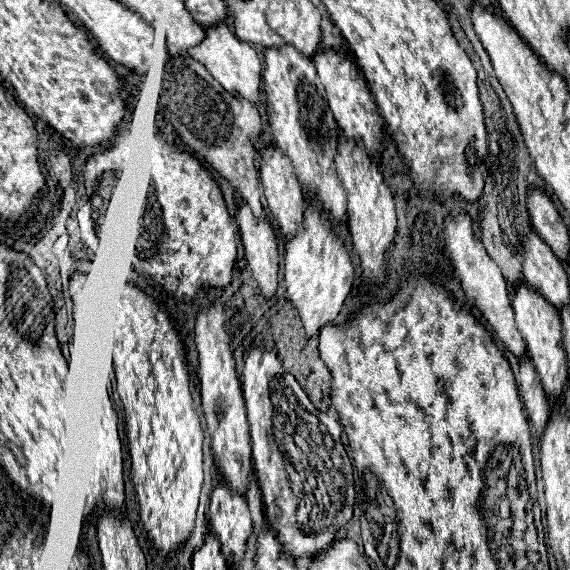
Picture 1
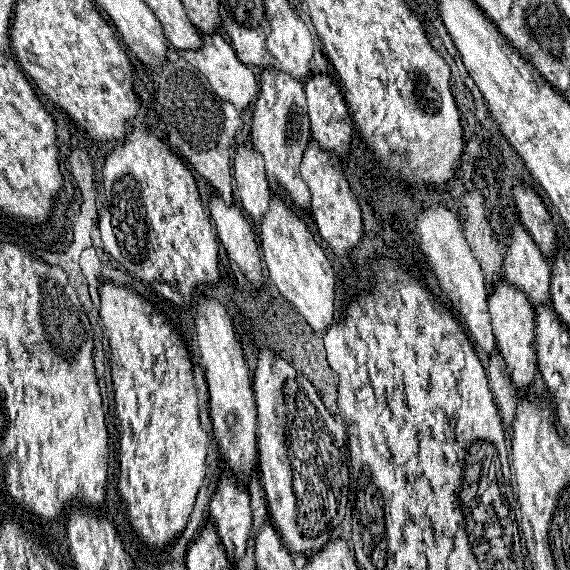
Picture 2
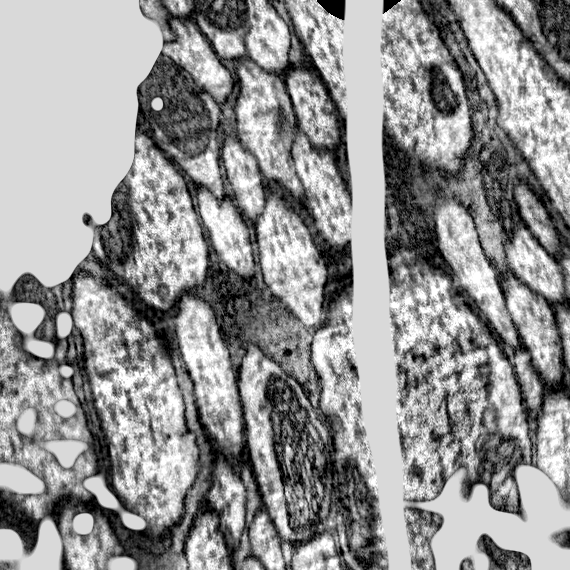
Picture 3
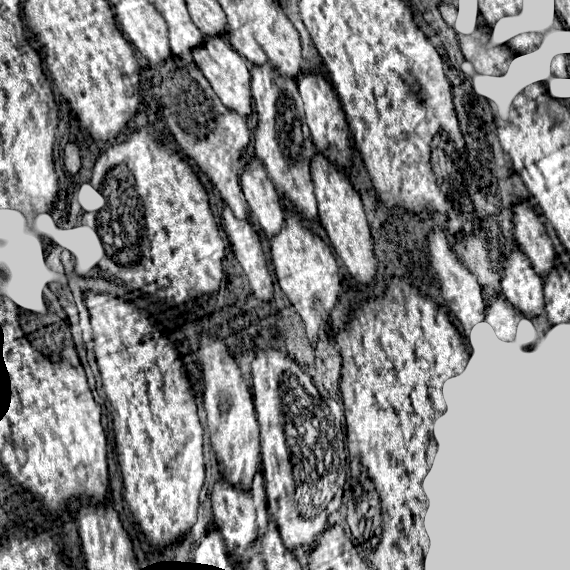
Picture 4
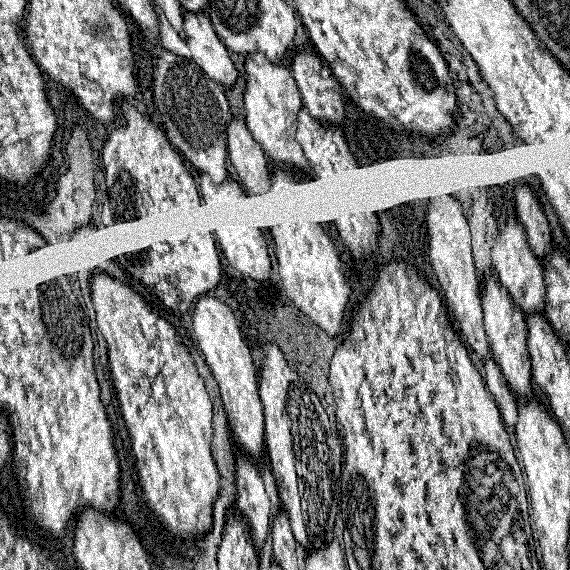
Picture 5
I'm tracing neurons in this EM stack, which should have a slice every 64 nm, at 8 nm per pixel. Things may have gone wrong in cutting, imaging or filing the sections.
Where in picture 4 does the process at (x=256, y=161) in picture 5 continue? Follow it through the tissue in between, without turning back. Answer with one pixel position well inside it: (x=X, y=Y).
(x=260, y=192)

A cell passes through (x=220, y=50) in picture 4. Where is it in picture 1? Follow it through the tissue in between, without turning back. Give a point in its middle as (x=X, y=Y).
(x=235, y=64)

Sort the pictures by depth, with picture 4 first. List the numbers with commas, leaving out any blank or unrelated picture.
4, 1, 2, 3, 5

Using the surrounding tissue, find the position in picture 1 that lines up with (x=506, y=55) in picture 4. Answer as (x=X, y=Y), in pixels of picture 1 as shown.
(x=538, y=72)

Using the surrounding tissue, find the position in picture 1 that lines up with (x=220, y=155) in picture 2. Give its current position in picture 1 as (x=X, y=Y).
(x=242, y=152)

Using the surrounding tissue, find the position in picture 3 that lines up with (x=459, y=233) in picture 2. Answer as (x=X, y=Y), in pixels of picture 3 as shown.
(x=469, y=233)

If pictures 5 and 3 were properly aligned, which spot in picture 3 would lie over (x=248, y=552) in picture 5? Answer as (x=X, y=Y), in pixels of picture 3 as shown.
(x=222, y=544)

